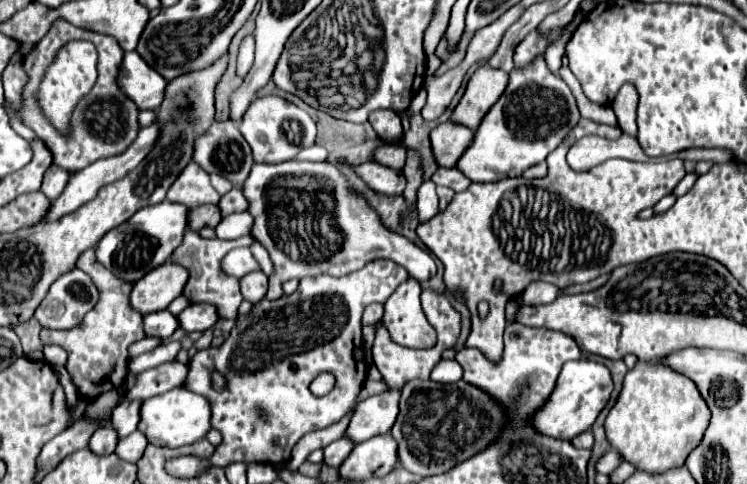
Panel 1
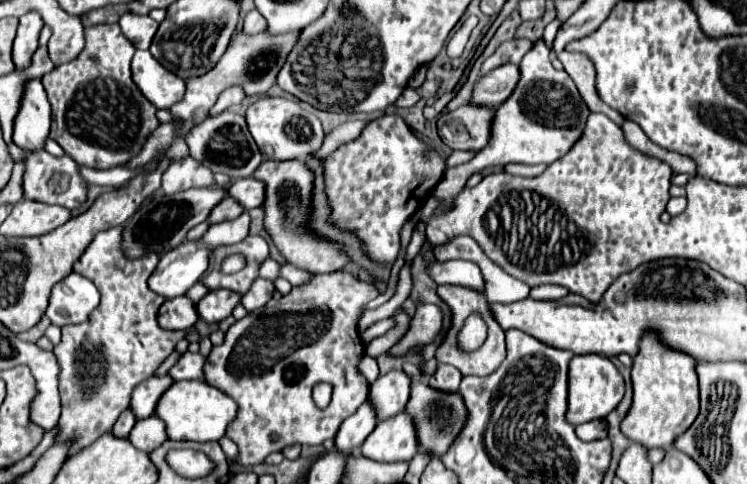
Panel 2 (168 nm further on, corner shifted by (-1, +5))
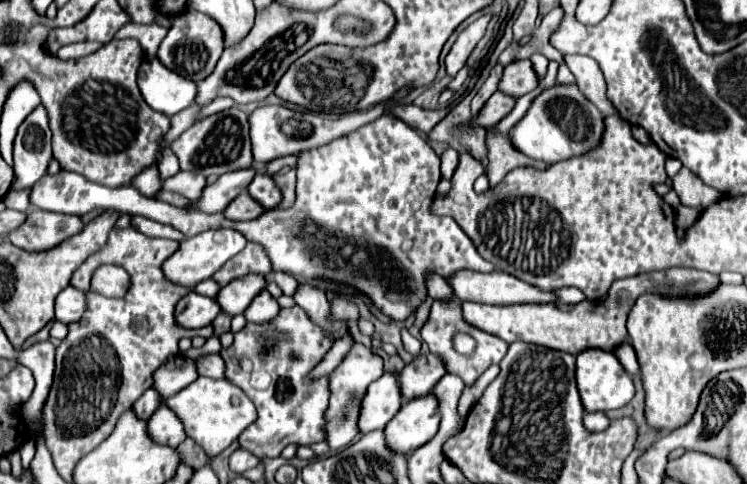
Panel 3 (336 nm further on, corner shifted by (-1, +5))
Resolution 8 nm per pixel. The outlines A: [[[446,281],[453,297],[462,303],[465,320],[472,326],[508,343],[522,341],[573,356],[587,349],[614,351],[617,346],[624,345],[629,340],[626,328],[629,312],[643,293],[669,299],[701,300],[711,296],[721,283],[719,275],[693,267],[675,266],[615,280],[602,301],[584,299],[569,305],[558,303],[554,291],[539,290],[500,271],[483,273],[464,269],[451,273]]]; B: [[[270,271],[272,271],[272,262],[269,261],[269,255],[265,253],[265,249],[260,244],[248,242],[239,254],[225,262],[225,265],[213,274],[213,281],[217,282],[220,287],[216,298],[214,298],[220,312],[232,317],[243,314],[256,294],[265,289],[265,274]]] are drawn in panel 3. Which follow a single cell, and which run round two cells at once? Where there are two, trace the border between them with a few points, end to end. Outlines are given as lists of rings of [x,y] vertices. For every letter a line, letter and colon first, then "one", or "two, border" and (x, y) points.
A: two, border (555, 301), (509, 304), (478, 303), (467, 300), (461, 302)
B: two, border (264, 277), (260, 274), (243, 276), (229, 281), (220, 287)

